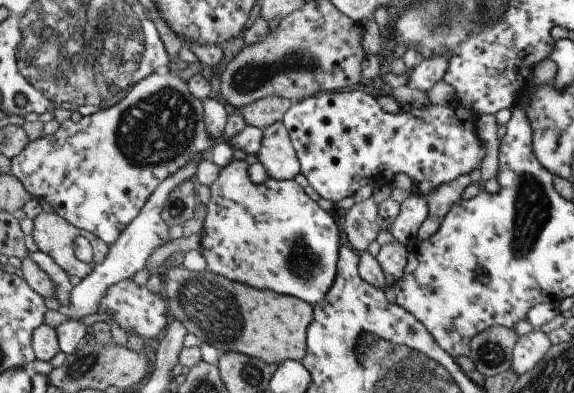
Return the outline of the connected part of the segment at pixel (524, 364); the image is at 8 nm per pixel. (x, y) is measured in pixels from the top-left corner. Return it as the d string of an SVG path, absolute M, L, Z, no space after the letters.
M538 329L518 335L511 349L511 370L517 377L528 372L543 359L550 346L548 336Z

